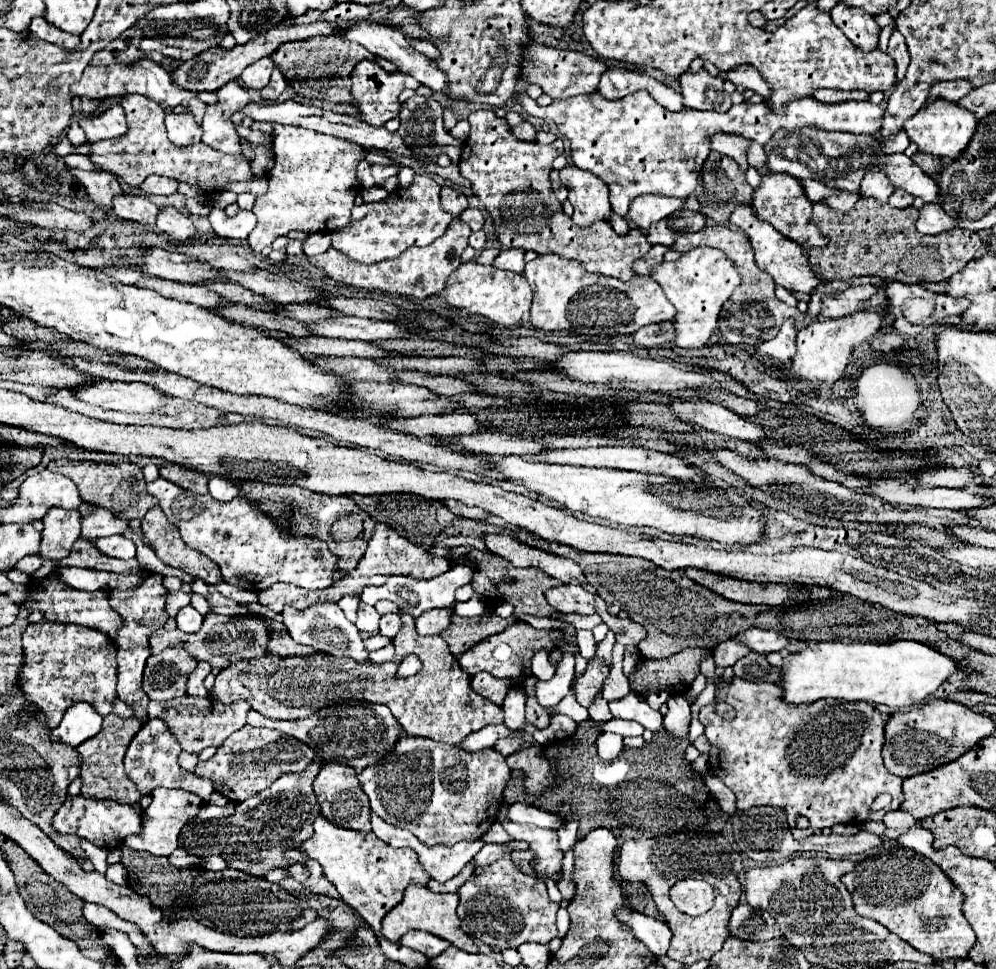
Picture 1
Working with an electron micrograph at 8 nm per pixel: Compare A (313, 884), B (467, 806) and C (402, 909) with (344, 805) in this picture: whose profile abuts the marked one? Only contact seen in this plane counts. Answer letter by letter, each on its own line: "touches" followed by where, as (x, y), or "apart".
A: apart
B: touches (364, 792)
C: apart

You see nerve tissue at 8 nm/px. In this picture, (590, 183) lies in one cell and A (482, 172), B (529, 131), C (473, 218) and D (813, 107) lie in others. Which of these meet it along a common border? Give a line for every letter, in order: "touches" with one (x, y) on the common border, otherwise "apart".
A: touches (588, 225)
B: apart
C: apart
D: touches (600, 180)

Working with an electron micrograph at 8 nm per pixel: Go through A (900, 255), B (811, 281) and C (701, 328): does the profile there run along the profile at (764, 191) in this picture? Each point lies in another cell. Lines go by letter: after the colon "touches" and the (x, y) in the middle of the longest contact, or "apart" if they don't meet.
A: touches (818, 230)
B: touches (773, 226)
C: apart

